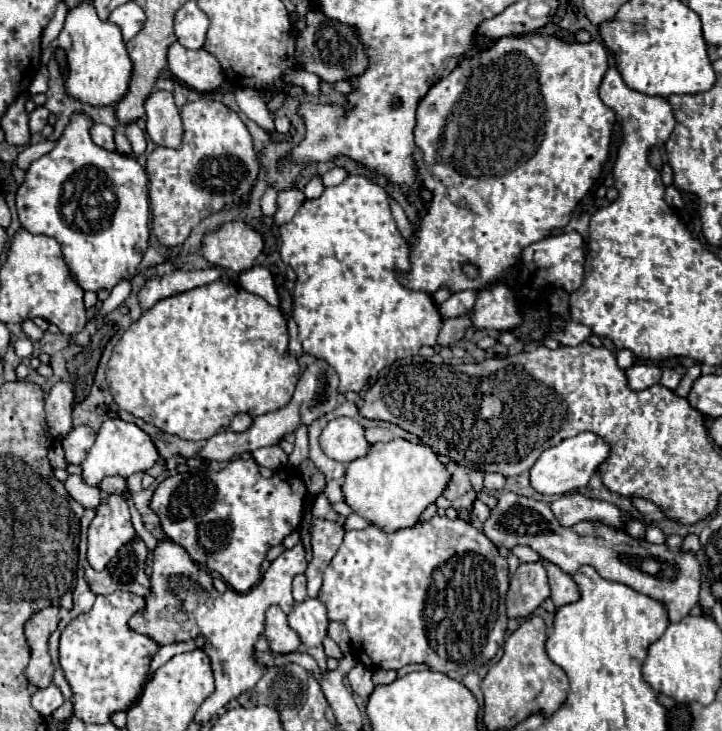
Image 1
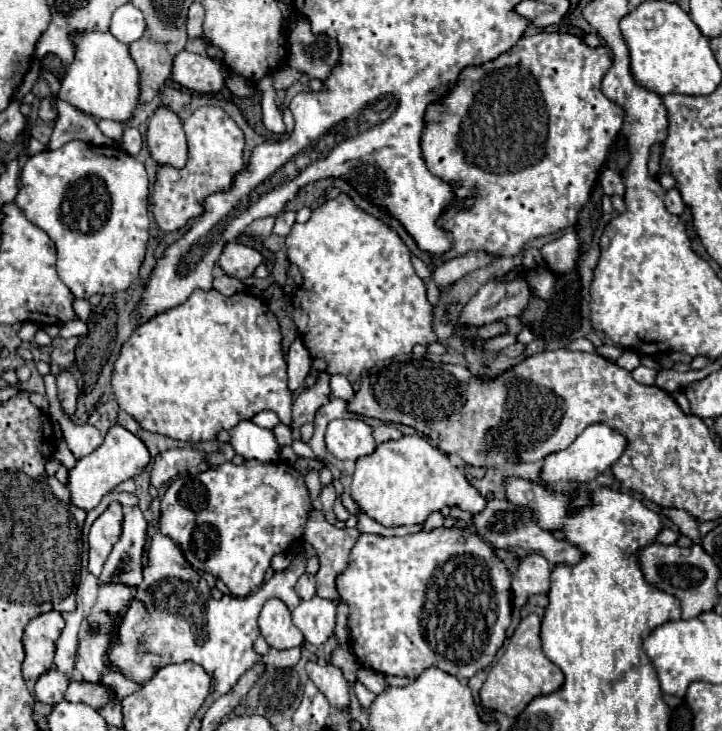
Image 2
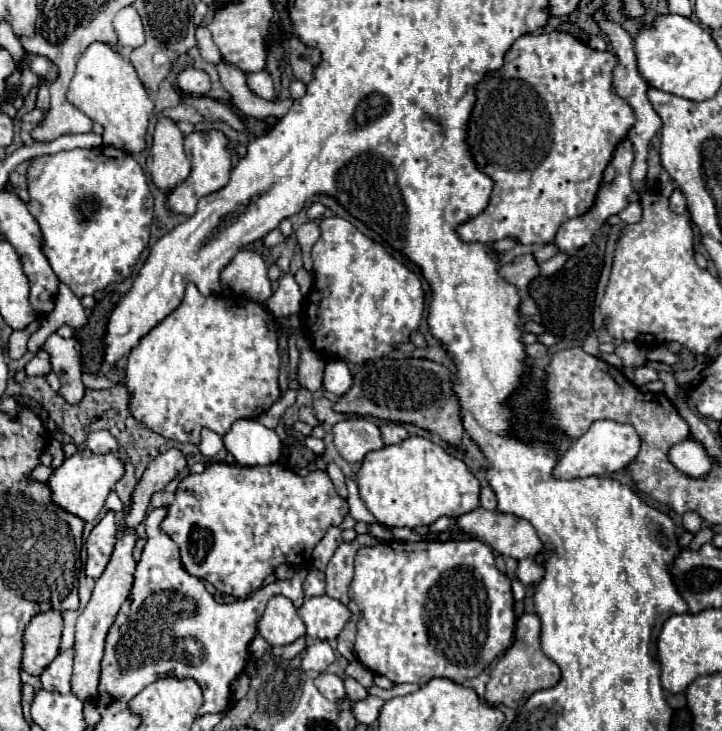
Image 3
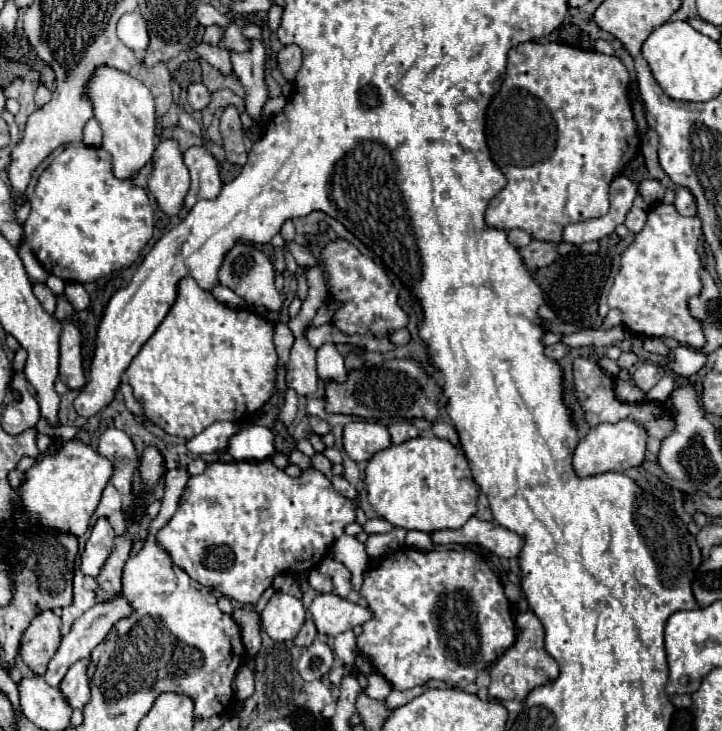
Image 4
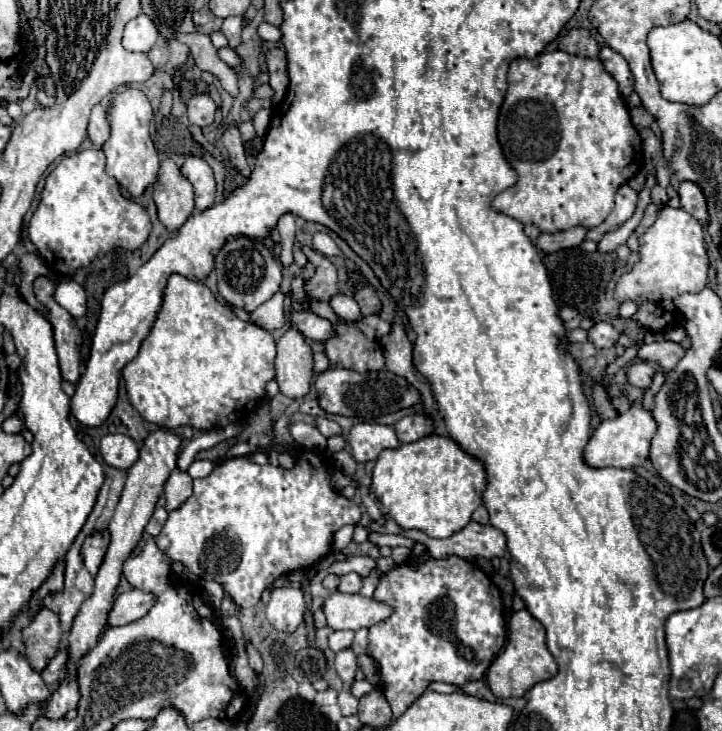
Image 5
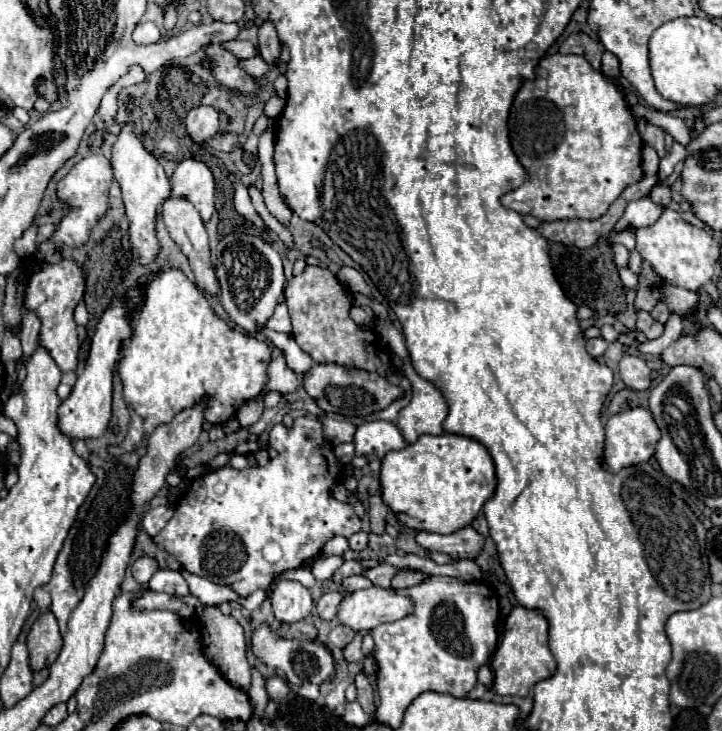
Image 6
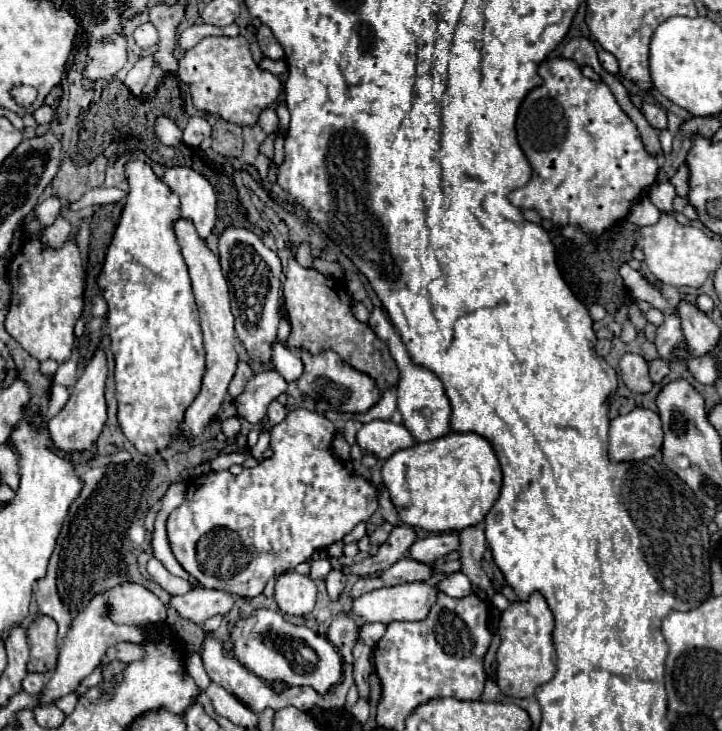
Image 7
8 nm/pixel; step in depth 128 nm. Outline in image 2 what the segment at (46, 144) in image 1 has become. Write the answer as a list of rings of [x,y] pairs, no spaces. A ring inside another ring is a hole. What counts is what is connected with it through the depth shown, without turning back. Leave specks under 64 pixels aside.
[[[58,78],[48,80],[48,84],[50,84],[50,90],[52,90],[52,98],[56,100],[56,112],[58,112],[54,132],[52,132],[52,138],[50,138],[50,144],[48,144],[50,150],[56,150],[70,140],[82,140],[82,142],[96,144],[96,146],[112,144],[112,140],[106,138],[98,130],[96,120],[92,116],[72,108],[70,104],[66,104],[64,100],[58,98],[58,90],[60,90],[60,80]]]

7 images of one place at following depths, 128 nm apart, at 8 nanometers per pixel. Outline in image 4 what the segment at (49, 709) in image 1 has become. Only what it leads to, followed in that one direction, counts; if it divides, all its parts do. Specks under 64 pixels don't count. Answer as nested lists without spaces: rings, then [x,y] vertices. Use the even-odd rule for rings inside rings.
[[[118,596],[116,600],[110,600],[110,602],[98,602],[98,604],[94,604],[90,610],[86,610],[86,612],[72,624],[70,632],[62,638],[60,648],[56,650],[54,658],[52,658],[50,664],[48,664],[48,670],[46,670],[46,674],[44,674],[44,680],[46,680],[50,686],[58,686],[60,680],[64,678],[64,674],[68,672],[68,668],[70,668],[74,662],[78,662],[78,660],[82,660],[82,658],[88,658],[90,652],[94,650],[94,646],[100,644],[100,642],[104,640],[104,636],[110,632],[110,628],[112,628],[118,620],[132,616],[132,612],[134,612],[134,608],[132,608],[132,604],[130,604],[124,596]]]

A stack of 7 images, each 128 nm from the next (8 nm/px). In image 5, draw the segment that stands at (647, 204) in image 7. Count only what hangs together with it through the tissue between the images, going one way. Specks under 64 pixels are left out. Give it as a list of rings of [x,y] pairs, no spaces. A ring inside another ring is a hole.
[[[622,184],[618,188],[618,192],[616,192],[616,206],[614,206],[614,210],[610,212],[610,216],[598,228],[592,228],[588,232],[588,240],[598,242],[598,240],[602,240],[604,234],[618,230],[636,212],[636,202],[638,202],[638,192],[632,190],[628,184]]]

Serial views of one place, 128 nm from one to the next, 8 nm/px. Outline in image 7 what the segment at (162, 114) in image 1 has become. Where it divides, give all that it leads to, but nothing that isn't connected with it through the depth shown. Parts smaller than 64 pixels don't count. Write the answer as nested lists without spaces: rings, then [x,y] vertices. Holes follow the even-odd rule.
[[[180,218],[174,224],[176,236],[178,236],[178,244],[182,248],[182,256],[188,264],[190,270],[190,278],[192,278],[192,288],[194,288],[194,296],[196,296],[196,304],[200,310],[200,322],[202,322],[202,332],[204,332],[204,348],[206,348],[206,374],[202,380],[202,390],[196,396],[196,400],[192,402],[192,406],[186,410],[184,416],[184,424],[180,424],[180,430],[186,438],[194,438],[200,436],[204,426],[216,416],[216,412],[220,410],[220,404],[228,392],[228,386],[234,378],[234,372],[238,368],[238,352],[236,352],[236,332],[234,332],[234,316],[230,310],[230,290],[228,290],[228,282],[222,274],[218,256],[214,256],[206,242],[200,240],[200,236],[196,236],[196,228],[190,220]]]

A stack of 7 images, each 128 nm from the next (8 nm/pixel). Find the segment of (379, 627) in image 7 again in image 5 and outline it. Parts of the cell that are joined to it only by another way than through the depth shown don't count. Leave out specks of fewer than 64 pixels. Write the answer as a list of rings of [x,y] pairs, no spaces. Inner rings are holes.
[[[352,648],[340,650],[340,652],[336,654],[334,666],[336,666],[338,676],[344,680],[344,684],[350,686],[352,680],[354,680],[354,672],[356,672],[356,668],[358,668],[358,658],[356,658],[354,650],[352,650]]]

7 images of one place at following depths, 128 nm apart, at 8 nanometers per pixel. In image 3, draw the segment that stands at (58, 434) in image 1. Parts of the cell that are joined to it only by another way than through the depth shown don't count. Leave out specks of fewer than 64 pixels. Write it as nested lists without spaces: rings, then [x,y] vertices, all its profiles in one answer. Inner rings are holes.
[[[52,334],[44,348],[52,356],[52,370],[58,376],[62,388],[60,394],[66,402],[78,404],[84,396],[84,384],[82,384],[82,368],[80,368],[80,342],[72,338],[62,338],[58,334]]]

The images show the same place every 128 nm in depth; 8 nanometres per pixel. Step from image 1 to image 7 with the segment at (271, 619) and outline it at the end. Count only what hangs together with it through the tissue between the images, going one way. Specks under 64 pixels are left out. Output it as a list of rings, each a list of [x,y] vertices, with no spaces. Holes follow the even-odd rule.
[[[286,572],[276,578],[276,604],[290,616],[304,616],[316,604],[316,584],[310,576]]]

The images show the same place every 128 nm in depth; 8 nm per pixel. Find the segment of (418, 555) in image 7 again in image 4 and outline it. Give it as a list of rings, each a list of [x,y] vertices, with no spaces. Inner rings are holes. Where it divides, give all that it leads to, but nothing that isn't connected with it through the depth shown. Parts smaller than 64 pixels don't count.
[[[472,516],[462,528],[458,530],[444,530],[432,534],[434,544],[464,544],[464,546],[480,546],[500,558],[518,556],[522,548],[520,536],[508,532],[506,528],[498,526],[496,522],[484,522]],[[374,518],[364,524],[364,532],[368,532],[368,534],[388,534],[392,530],[394,530],[394,526],[390,522],[386,522],[384,518]]]

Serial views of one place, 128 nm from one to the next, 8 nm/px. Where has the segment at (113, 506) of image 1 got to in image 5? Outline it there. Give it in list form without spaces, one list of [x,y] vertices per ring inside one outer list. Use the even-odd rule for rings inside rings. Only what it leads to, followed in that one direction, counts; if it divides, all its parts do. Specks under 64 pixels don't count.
[[[108,530],[100,532],[100,536],[88,536],[88,540],[84,542],[84,548],[82,548],[82,560],[84,560],[84,566],[88,568],[88,572],[92,572],[92,574],[98,572],[98,568],[104,560],[108,542],[110,542]]]

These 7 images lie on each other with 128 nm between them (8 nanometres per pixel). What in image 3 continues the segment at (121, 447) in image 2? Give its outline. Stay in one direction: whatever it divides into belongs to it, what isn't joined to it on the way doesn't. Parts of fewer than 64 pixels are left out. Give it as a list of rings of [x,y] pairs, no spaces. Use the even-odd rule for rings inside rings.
[[[76,452],[68,456],[56,470],[52,470],[46,486],[50,488],[50,498],[62,510],[82,518],[84,522],[92,522],[102,510],[110,490],[124,474],[124,466],[112,454],[94,454],[94,452]]]

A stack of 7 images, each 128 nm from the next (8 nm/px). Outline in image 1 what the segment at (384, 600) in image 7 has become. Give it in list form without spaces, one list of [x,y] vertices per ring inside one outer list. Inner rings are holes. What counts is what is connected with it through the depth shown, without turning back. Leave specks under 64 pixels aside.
[[[308,598],[294,606],[294,610],[288,614],[288,624],[298,632],[304,646],[320,646],[326,638],[328,630],[328,616],[326,616],[326,604],[318,598]]]

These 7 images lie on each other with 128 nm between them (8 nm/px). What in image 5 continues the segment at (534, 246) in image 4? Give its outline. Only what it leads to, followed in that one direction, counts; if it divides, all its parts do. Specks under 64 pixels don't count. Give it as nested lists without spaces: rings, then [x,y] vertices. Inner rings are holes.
[[[574,226],[570,230],[562,230],[562,232],[554,232],[554,234],[548,234],[548,232],[542,232],[536,240],[536,246],[542,250],[542,252],[556,252],[556,250],[564,250],[564,248],[574,248],[574,246],[580,246],[586,242],[586,234],[588,234],[590,228],[584,228],[584,226]]]

